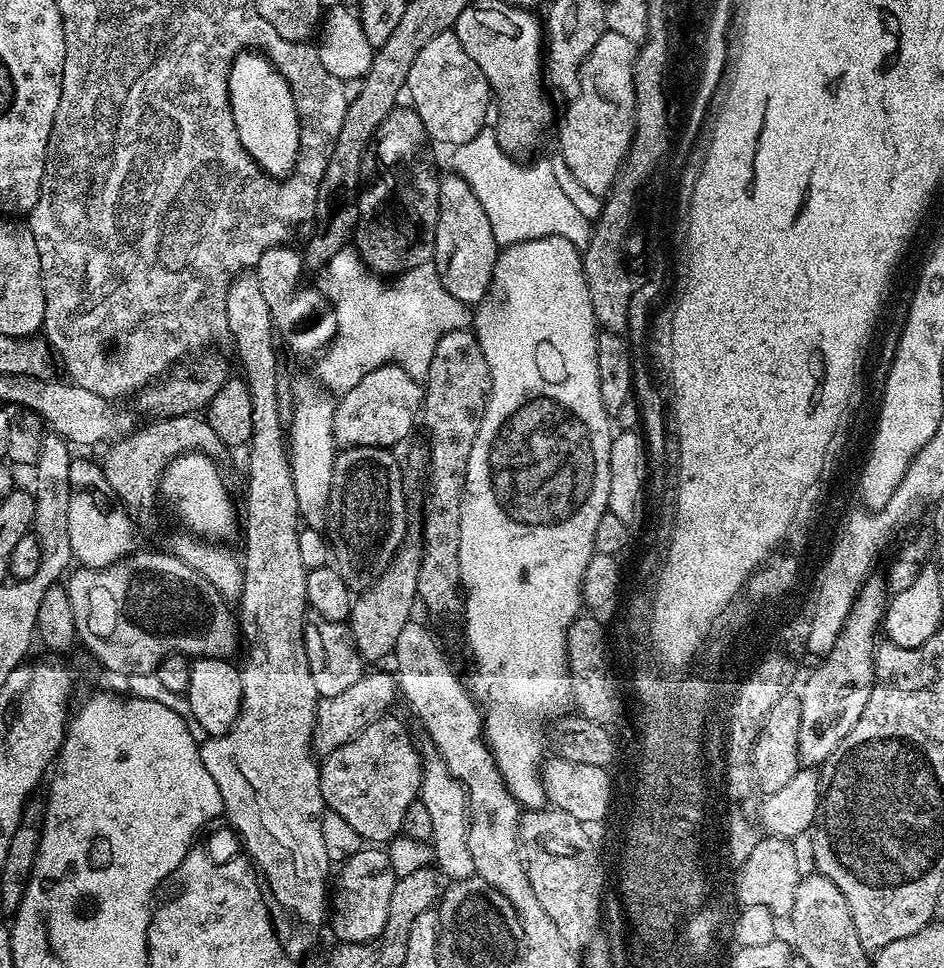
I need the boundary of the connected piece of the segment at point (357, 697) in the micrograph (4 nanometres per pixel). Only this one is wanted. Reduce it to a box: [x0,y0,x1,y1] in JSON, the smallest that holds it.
[312,672,398,757]

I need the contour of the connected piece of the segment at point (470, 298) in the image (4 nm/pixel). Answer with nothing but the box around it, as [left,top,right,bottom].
[434,174,498,306]

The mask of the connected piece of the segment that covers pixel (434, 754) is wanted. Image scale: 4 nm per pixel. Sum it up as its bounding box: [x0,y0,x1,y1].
[418,742,476,881]

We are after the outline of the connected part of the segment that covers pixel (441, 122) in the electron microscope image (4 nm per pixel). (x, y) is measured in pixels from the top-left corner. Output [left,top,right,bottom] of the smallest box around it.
[406,30,490,146]

